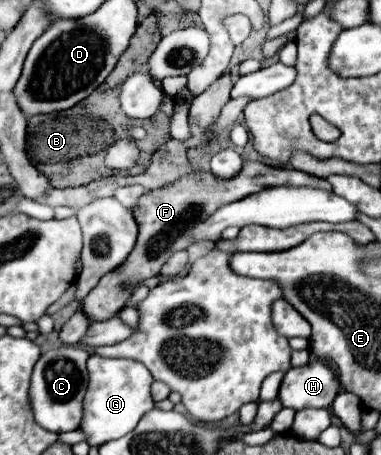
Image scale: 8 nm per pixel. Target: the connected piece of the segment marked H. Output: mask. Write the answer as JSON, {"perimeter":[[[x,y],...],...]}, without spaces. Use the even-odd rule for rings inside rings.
{"perimeter":[[[311,361],[303,367],[291,367],[285,373],[283,383],[279,387],[279,399],[283,407],[301,411],[307,407],[325,409],[333,403],[339,393],[339,381],[333,371],[325,365],[325,361]]]}

